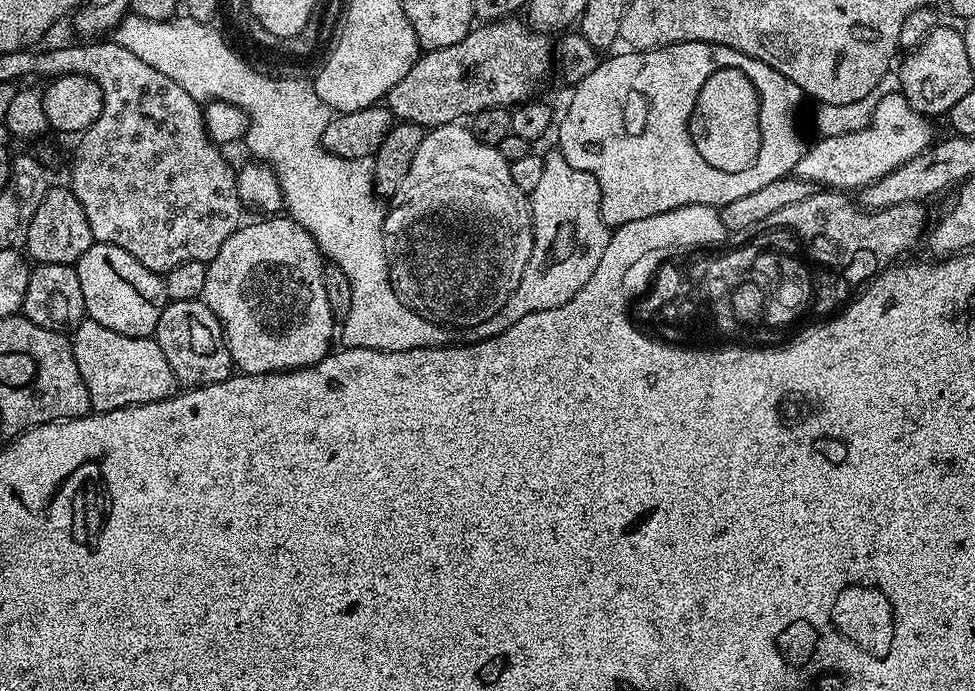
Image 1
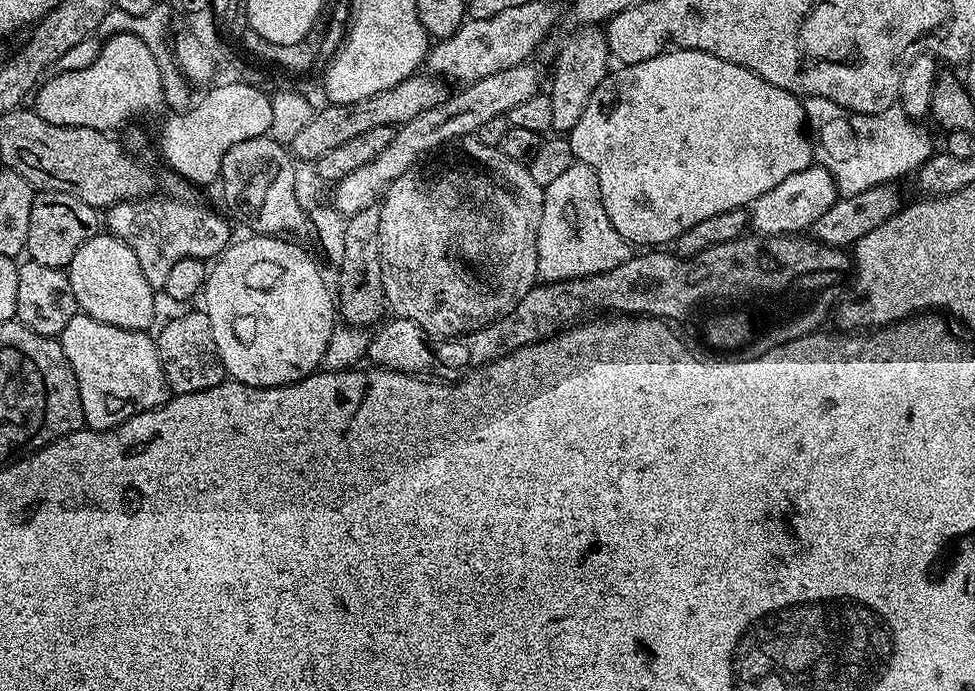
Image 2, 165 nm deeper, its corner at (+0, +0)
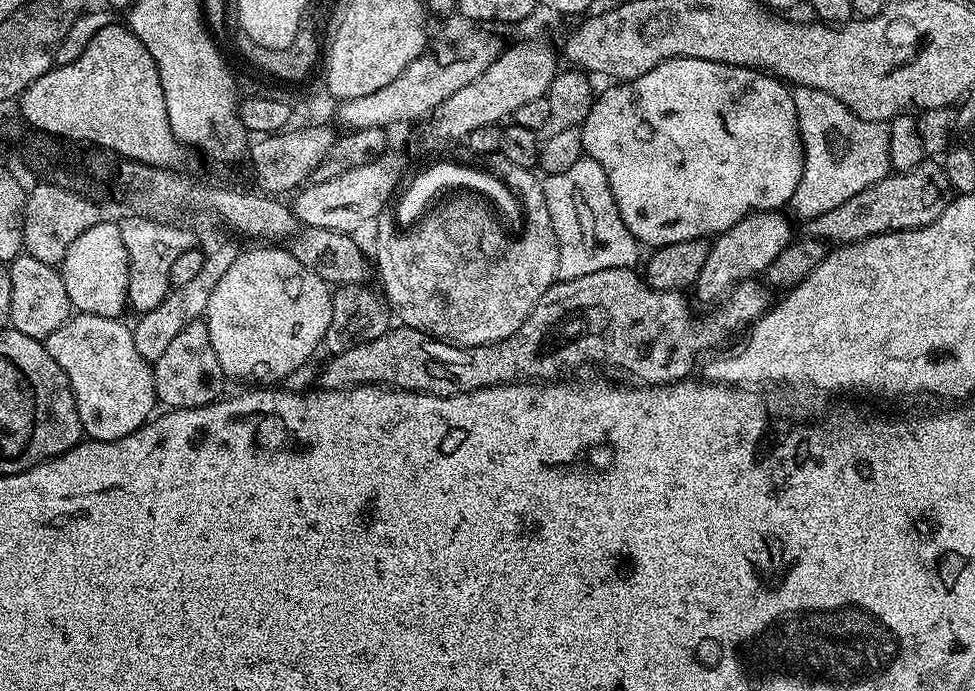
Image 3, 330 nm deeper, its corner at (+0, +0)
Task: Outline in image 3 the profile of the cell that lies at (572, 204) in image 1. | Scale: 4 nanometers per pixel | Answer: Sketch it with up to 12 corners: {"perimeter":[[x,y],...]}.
{"perimeter":[[606,170],[545,175],[557,280],[635,269]]}

